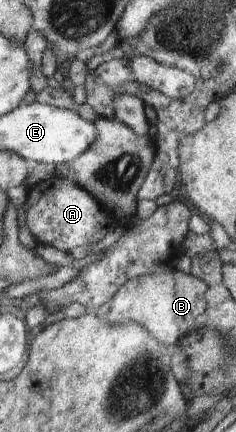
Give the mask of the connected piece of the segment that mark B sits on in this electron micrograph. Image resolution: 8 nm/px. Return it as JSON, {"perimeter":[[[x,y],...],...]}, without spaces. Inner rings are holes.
{"perimeter":[[[172,264],[161,273],[145,274],[126,281],[112,297],[111,308],[105,317],[111,323],[127,321],[142,325],[155,339],[173,345],[187,336],[196,322],[204,318],[207,284],[193,274],[185,274]]]}

